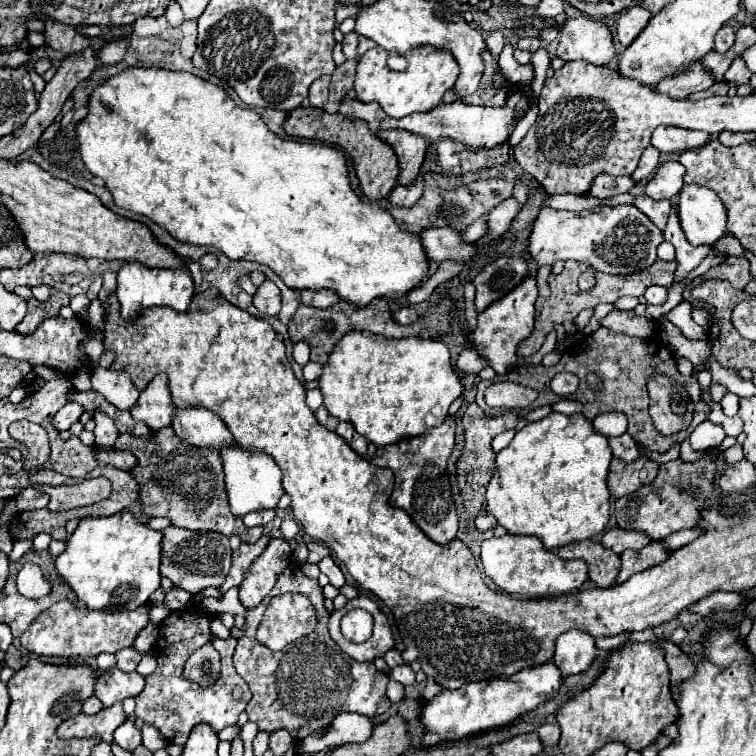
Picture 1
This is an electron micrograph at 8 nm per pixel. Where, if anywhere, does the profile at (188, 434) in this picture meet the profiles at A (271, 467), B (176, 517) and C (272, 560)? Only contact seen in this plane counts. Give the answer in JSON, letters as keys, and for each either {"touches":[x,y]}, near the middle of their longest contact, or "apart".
{"A":{"touches":[227,444]},"B":{"touches":[190,442]},"C":"apart"}

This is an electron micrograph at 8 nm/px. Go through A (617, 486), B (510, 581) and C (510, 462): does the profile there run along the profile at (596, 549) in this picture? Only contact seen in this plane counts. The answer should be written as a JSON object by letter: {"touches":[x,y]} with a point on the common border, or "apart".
{"A":"apart","B":{"touches":[573,559]},"C":{"touches":[572,541]}}

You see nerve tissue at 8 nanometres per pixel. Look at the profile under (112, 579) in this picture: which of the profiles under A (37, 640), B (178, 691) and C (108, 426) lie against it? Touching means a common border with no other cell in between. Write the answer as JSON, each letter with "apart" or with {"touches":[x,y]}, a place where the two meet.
{"A":{"touches":[110,609]},"B":"apart","C":"apart"}

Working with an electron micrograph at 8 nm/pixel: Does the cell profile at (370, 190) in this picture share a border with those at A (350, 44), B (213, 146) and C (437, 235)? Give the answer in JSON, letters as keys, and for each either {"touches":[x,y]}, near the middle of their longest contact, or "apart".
{"A":"apart","B":{"touches":[321,143]},"C":"apart"}

